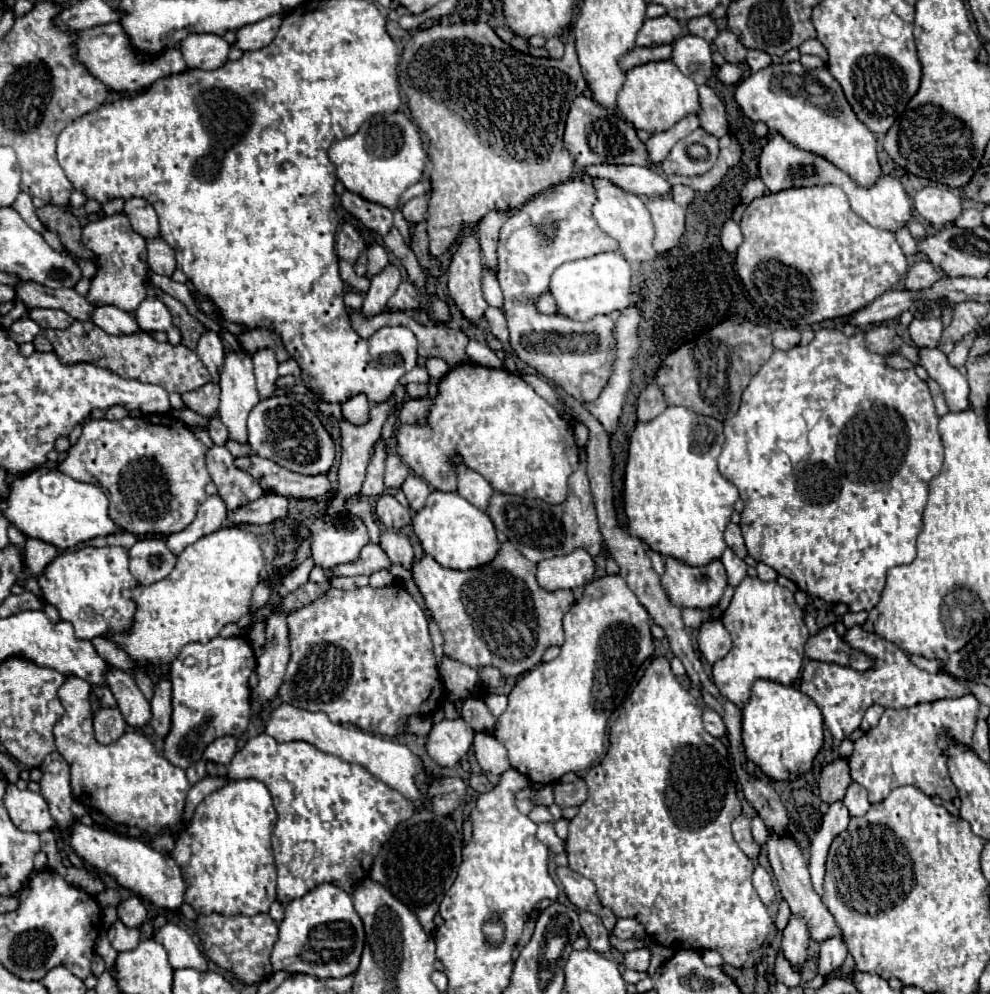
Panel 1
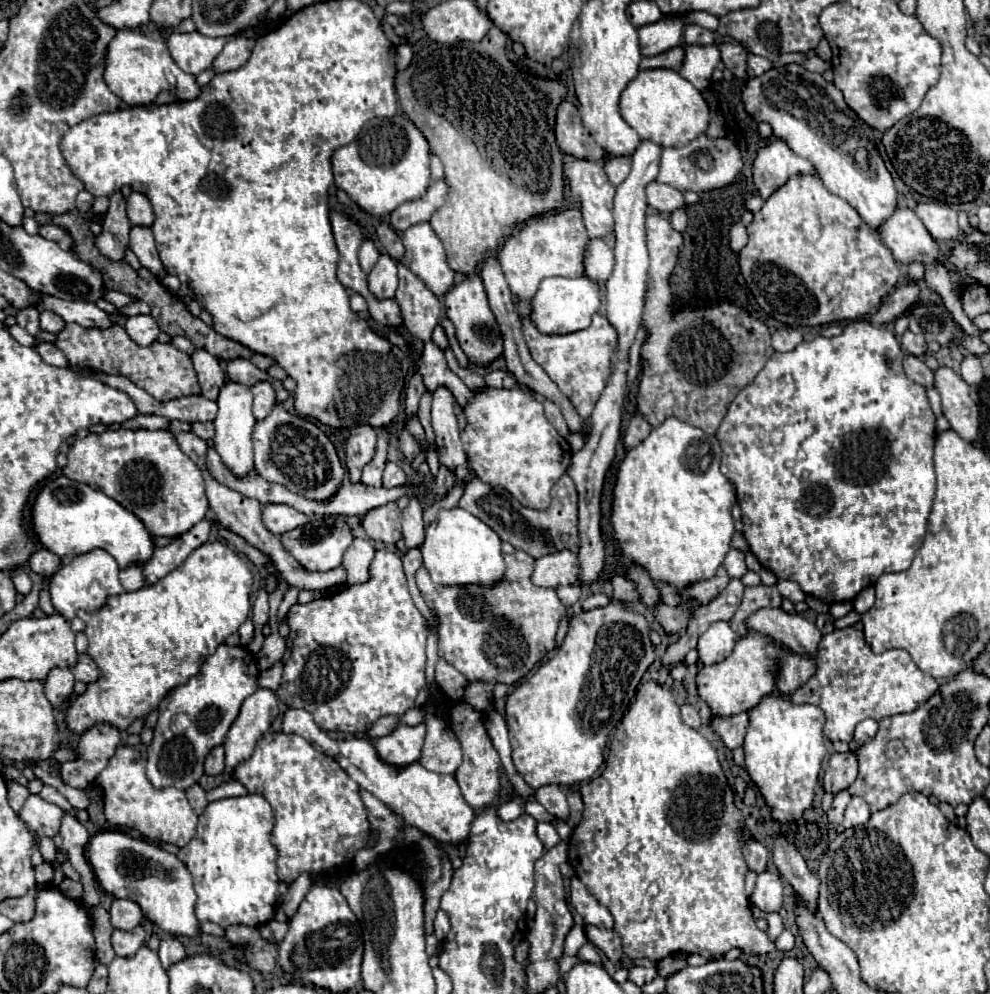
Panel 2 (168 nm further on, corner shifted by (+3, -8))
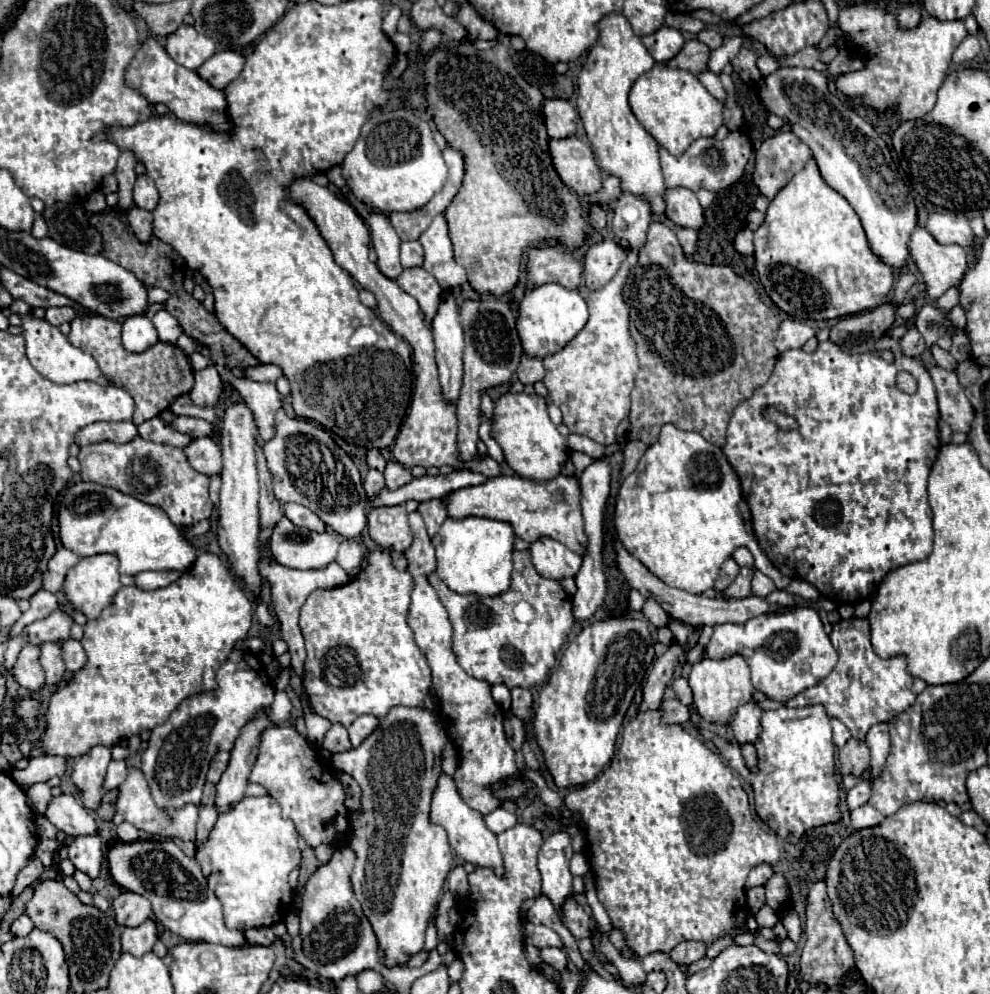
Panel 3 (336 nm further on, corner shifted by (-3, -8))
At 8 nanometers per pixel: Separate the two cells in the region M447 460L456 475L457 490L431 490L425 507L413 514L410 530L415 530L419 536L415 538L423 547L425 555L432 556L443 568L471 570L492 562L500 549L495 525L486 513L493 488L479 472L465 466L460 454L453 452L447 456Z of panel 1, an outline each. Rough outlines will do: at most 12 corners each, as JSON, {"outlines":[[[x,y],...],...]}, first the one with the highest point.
{"outlines":[[[460,454],[447,456],[456,492],[486,511],[493,488]],[[431,490],[410,530],[443,568],[471,570],[500,543],[486,511]]]}

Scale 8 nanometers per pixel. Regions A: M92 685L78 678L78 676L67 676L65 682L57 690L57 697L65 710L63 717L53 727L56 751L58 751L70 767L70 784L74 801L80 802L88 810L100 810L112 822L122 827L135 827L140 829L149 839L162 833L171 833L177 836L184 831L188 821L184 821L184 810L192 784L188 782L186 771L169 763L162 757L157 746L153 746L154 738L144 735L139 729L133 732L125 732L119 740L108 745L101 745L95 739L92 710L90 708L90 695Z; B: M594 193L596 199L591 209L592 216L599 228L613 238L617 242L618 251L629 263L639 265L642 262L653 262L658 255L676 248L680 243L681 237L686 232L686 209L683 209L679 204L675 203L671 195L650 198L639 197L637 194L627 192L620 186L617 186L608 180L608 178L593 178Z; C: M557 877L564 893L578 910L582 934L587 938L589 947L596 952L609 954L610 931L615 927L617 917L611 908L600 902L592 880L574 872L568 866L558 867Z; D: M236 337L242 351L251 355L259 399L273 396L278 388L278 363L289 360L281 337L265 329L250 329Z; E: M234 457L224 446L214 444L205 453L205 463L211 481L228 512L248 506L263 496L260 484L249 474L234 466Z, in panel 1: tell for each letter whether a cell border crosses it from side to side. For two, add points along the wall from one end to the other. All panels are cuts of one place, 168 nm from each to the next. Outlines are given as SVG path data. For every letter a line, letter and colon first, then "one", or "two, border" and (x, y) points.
A: one
B: two, border (646, 200), (645, 209), (653, 225), (652, 248), (658, 254)
C: two, border (579, 912), (585, 910), (594, 913), (609, 931)
D: two, border (251, 355), (259, 349), (268, 347), (274, 353), (274, 357), (278, 362)
E: one

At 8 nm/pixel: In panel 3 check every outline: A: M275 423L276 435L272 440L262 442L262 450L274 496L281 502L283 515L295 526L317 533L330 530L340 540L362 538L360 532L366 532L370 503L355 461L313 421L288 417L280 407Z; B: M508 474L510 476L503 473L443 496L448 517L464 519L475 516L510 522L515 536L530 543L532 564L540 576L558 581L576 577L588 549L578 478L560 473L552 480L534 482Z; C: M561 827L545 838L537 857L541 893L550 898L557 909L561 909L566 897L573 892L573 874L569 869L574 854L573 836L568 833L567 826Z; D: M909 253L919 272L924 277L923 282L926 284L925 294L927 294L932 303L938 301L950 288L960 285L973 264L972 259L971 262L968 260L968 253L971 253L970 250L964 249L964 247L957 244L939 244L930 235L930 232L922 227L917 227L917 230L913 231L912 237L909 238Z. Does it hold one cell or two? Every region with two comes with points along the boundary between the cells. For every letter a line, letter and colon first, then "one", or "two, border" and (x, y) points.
A: two, border (282, 505), (288, 502), (304, 505), (328, 529)
B: two, border (530, 543), (538, 537), (548, 535), (561, 541), (582, 557)
C: one
D: one

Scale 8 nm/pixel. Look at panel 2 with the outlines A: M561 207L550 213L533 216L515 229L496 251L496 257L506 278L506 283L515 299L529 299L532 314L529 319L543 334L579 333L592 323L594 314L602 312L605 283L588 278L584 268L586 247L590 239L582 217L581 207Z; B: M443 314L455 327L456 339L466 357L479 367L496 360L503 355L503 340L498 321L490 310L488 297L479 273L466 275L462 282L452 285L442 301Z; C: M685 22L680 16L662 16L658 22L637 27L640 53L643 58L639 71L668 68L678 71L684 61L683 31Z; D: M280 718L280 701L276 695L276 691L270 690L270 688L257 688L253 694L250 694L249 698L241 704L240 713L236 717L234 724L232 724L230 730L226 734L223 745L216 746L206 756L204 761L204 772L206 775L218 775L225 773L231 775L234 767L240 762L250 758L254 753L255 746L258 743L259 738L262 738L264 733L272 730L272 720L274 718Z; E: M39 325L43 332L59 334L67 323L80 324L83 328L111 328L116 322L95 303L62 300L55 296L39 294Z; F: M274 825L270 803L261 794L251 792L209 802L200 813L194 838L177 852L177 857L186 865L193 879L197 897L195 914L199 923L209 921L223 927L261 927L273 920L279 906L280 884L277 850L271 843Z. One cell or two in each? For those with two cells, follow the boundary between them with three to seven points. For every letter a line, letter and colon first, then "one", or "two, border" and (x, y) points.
A: two, border (583, 274), (573, 277), (562, 275), (546, 277), (539, 284), (530, 300)
B: one
C: two, border (681, 45), (678, 44), (655, 55), (643, 57)
D: two, border (223, 745), (224, 759), (225, 772)
E: two, border (40, 311), (42, 309), (51, 309), (66, 323)
F: one

